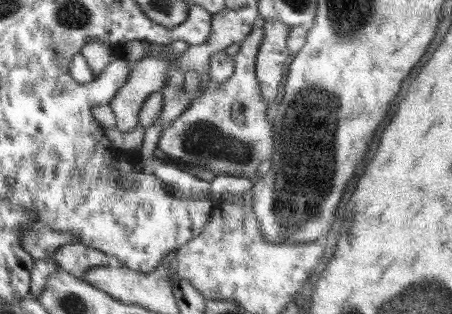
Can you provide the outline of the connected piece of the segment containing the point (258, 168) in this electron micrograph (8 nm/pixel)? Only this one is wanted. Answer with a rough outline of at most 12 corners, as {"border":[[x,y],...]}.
{"border":[[255,21],[233,75],[209,81],[158,148],[255,182],[274,149]]}

